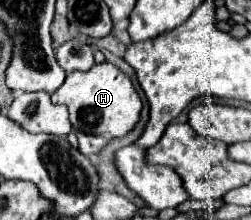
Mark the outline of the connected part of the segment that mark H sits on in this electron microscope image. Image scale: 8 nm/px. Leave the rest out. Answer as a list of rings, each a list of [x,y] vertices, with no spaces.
[[[110,62],[96,64],[88,72],[70,72],[64,84],[52,94],[52,102],[68,106],[72,126],[82,134],[94,136],[108,134],[112,138],[122,138],[138,124],[142,112],[142,100],[130,78]]]

